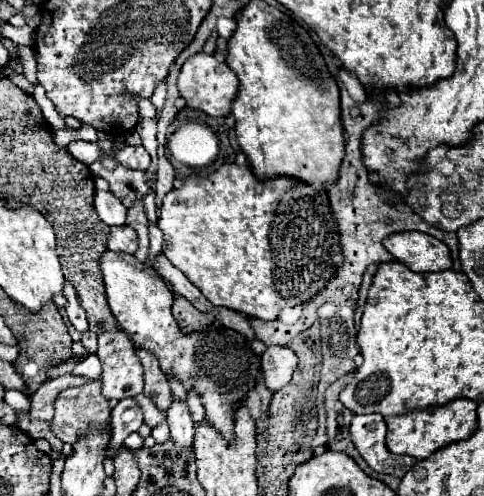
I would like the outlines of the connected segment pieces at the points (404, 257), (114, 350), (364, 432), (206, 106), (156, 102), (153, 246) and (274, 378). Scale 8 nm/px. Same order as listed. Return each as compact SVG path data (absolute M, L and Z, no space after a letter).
M406 231L406 233L390 235L384 239L382 245L386 247L388 253L392 253L396 261L404 263L410 271L416 273L428 273L428 271L434 273L452 267L450 249L442 241L426 233Z
M106 331L98 335L98 351L102 363L102 395L106 399L136 397L144 389L142 363L136 357L134 343L122 331Z
M354 415L350 435L360 455L376 473L388 473L402 479L414 465L414 459L410 459L408 455L396 457L386 451L386 423L382 415Z
M206 53L192 55L182 65L182 71L178 77L178 89L180 89L180 95L186 99L186 105L210 117L226 117L230 113L232 103L238 97L238 85L240 81L234 75L234 71L230 71L230 67L226 63L220 63L214 55L206 55Z
M160 83L160 89L156 89L154 91L154 95L152 95L152 105L156 107L156 117L154 119L160 119L160 113L162 113L162 107L164 107L164 99L166 99L166 83Z
M157 223L150 224L148 230L150 240L148 263L150 266L153 266L154 258L163 251L164 239L163 233Z
M268 347L262 355L262 371L266 387L276 393L286 387L296 369L296 355L288 347Z

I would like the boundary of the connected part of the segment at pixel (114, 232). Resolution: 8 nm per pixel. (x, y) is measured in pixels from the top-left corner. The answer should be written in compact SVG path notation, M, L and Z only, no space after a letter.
M130 225L110 227L108 249L110 249L110 251L136 253L136 249L138 249L138 237L136 237L136 231L134 231Z

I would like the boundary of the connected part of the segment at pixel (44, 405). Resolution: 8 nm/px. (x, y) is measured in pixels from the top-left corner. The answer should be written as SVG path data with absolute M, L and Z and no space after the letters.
M62 375L58 379L46 381L34 395L30 395L30 415L38 421L50 421L54 415L54 401L68 387L78 387L88 379L76 375Z

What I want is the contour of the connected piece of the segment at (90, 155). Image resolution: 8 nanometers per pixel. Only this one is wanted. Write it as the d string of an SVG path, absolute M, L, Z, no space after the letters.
M74 141L74 143L70 143L68 151L78 161L82 161L84 165L92 165L98 159L98 155L100 155L100 147L96 147L96 143L86 143L86 141Z

